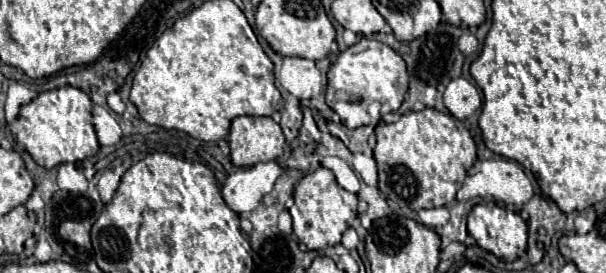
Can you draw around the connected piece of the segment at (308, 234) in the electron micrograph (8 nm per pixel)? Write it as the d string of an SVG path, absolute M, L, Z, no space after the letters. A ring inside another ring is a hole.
M326 167L316 169L310 175L304 175L300 183L296 185L294 193L294 205L290 207L294 233L296 237L308 247L308 249L324 249L330 245L340 243L342 233L354 225L358 217L358 197L354 193L348 193L342 189L334 177L334 173Z

